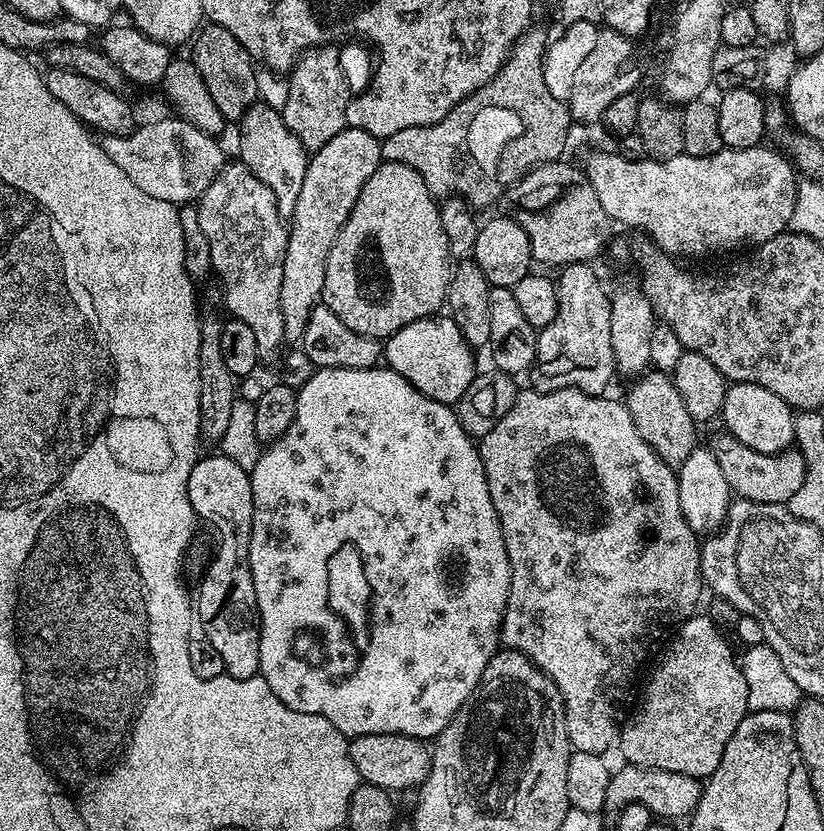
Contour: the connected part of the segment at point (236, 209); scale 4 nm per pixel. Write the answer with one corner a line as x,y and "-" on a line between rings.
228,162
224,165
224,171
217,176
216,181
200,195
198,201
198,222
202,226
202,234
206,234
206,242
210,242
210,258
215,275
220,275
224,279
222,283
222,304
225,309
228,308
233,317
242,322
246,322
246,326
250,326
250,331
254,333
254,339
258,341
258,350
260,351
261,361
267,362
276,351
279,350
280,344
284,340
284,315
282,314
282,306
280,299
282,298
282,262
286,258
286,242
288,241
288,228
286,227
285,217
278,214
278,206
274,202
274,194
270,194
270,188
266,186
266,182
262,182
262,178
258,178
248,169
247,166
239,162

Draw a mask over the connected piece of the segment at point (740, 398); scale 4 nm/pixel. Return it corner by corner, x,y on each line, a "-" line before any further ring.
736,382
731,385
724,399
722,421
727,435
738,438
750,450
758,450
758,454
777,456
779,452
787,452
793,447
796,438
796,418
794,410
778,394
766,390
766,386

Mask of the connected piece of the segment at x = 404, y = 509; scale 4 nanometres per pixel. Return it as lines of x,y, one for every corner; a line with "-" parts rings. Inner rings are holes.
387,366
363,368
362,370
350,370
349,368
316,368
312,373
310,382
306,382
297,391
296,409
294,410
294,422
290,422
290,430
282,434
273,444
267,445
261,451
252,477
252,493
254,494
254,518
252,519
252,533
250,534
250,574
254,578
254,594
258,598
258,610
260,611
260,645
258,646
258,658
260,670
258,675
264,679
266,686
274,690
274,694
283,701
290,710
298,710
302,714
318,714
325,716
343,736
355,738
366,734
398,734
399,736
413,736
415,740
431,741
440,735
440,732
454,718
454,714
472,696
472,691
478,686
482,678
482,670
490,662
490,658
496,655
501,647
500,624
504,620
504,611
508,601
510,590
510,562
506,554
506,542
502,538
502,526
498,514
494,510
494,502
490,498
490,486
482,466
482,458
477,441
469,436
468,431
462,426
462,422
456,417
455,407
451,404
443,404
437,400
431,400
426,394
416,389
415,384
406,382
397,372
393,372
-
299,632
321,632
324,635
324,652
328,655
328,672
307,664
300,656
292,653
292,643

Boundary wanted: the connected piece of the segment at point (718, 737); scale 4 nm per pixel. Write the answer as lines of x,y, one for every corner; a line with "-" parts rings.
693,614
675,629
671,637
672,645
664,652
664,657
660,660
660,665
648,676
648,681
644,684
644,697
640,700
640,705
636,708
636,713
627,717
626,723
620,729
620,739
618,749
625,757
623,758
629,764
637,764
639,767
657,768
658,770
678,771
679,774
692,775
697,778
707,778
711,776
714,770
718,770
718,762
722,762
722,754
726,750
726,742
734,738
734,730
738,730
738,722
748,715
747,680
744,677
741,665
738,663
737,653
732,653
732,648
728,645
726,637
720,633
720,628
708,616

